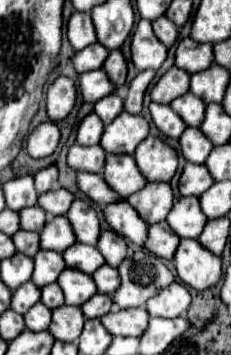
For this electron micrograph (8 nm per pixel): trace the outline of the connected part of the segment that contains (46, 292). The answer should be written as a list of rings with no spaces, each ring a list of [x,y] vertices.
[[[57,282],[55,284],[49,284],[49,286],[45,286],[45,288],[41,288],[41,302],[47,306],[47,308],[59,308],[59,306],[63,306],[63,292],[61,292],[61,288],[57,286]]]

